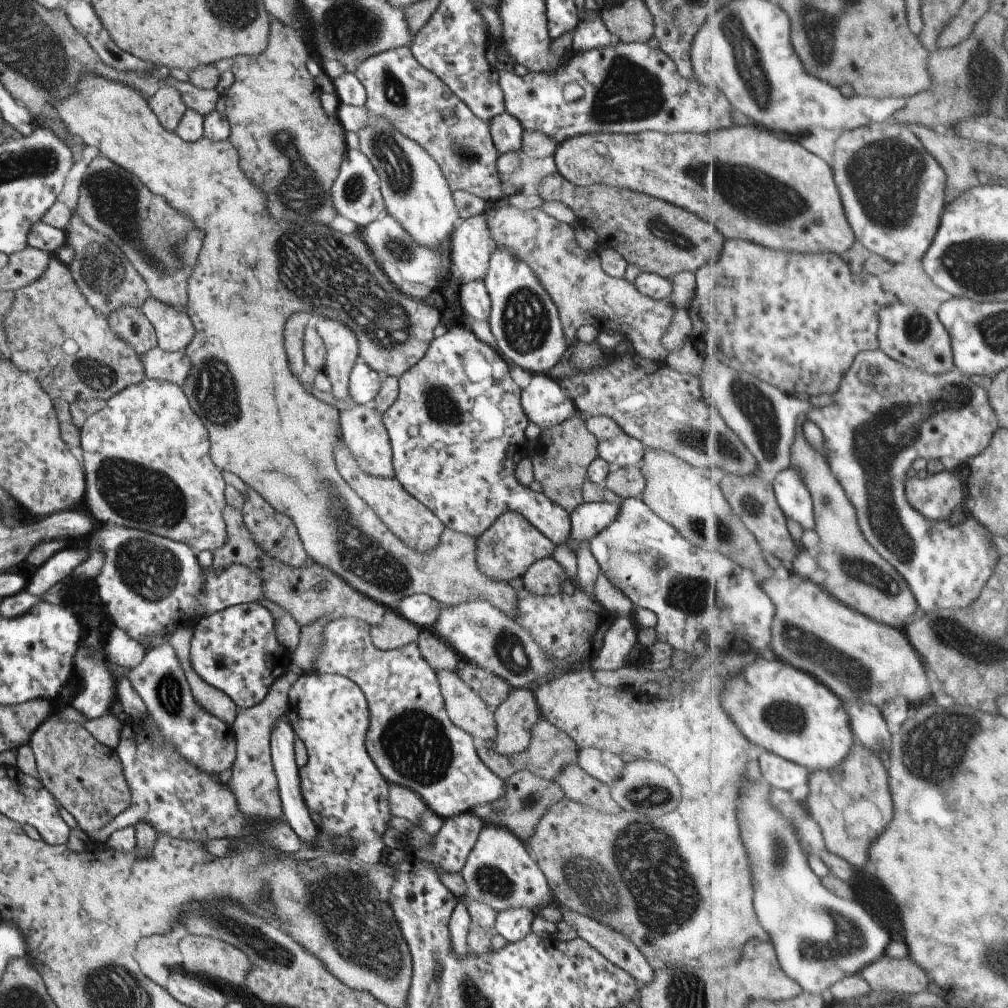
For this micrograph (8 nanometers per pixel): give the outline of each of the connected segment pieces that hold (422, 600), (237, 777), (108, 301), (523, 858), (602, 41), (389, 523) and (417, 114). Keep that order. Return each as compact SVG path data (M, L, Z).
M425 593L402 598L393 608L396 613L420 628L427 628L434 623L441 609L442 604Z
M291 669L279 677L270 686L269 692L260 703L245 710L239 710L230 725L236 740L236 757L231 769L231 778L225 783L236 798L238 809L244 817L256 819L281 819L277 779L270 757L270 730L277 717L286 712L288 706L288 690L291 683L297 680L298 673Z
M74 212L65 228L65 244L74 250L69 270L77 288L94 310L104 316L120 307L137 307L147 298L148 288L127 257L104 234L87 226Z
M495 823L484 824L459 873L466 884L464 900L473 899L482 902L493 909L496 914L509 907L525 907L533 910L539 905L543 908L543 906L554 903L550 889L547 888L546 878L541 872L536 858L529 852L527 844L507 827L496 826Z
M585 8L582 10L578 10L578 23L574 28L574 32L572 33L572 49L575 51L581 51L583 49L589 50L590 48L600 47L601 45L608 45L609 43L613 43L613 36L611 36L610 32L605 28L603 21L600 17L600 10L594 10L594 8L590 8L587 11Z
M343 440L334 448L334 461L343 480L357 493L357 496L375 513L375 516L403 544L418 553L430 553L438 545L443 523L414 496L411 496L397 482L397 479L384 479L365 474L351 456Z
M408 47L391 49L370 56L354 70L355 78L363 85L366 99L363 108L377 116L385 117L396 131L413 139L437 163L451 192L462 190L485 202L494 202L501 198L502 188L495 161L498 152L495 150L486 121L477 118L432 72L424 69L413 58Z

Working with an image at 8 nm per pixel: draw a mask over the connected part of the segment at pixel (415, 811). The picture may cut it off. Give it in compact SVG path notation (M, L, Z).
M388 783L388 807L392 816L405 818L414 826L419 813L427 809L418 794L395 783Z

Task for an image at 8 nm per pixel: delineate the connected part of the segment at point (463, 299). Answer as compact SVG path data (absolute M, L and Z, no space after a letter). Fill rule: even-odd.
M483 281L459 285L456 300L461 302L461 312L469 316L469 322L485 322L490 313L490 298L485 290Z

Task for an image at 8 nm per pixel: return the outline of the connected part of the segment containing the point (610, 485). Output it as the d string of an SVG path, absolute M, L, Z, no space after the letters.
M639 466L612 468L603 485L619 498L639 497L643 492L645 481Z

